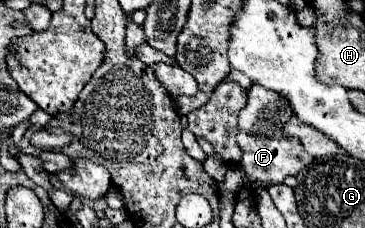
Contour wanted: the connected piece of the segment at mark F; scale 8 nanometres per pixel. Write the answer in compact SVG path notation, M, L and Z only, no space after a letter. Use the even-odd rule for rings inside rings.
M256 83L250 87L248 105L240 113L240 131L236 139L242 149L240 165L246 177L252 179L256 187L268 187L274 183L282 183L288 175L298 175L306 165L310 165L310 161L314 161L314 157L304 151L302 143L296 137L280 135L284 123L290 117L292 117L292 109L284 97ZM264 133L272 133L272 135L264 135Z

